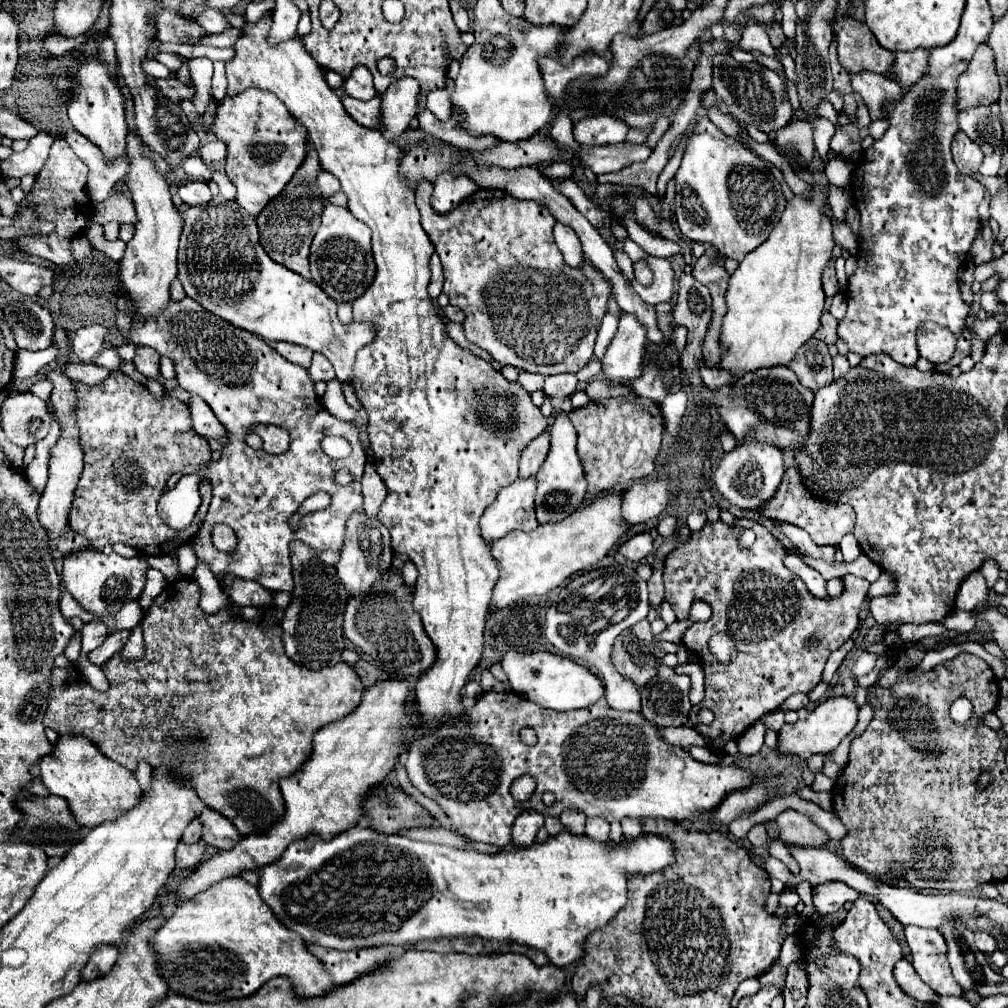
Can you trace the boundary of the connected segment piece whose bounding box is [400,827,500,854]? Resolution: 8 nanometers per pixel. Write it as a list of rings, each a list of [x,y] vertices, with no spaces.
[[[443,827],[432,828],[413,828],[410,830],[402,830],[400,835],[406,836],[411,840],[432,842],[441,845],[449,845],[457,848],[471,848],[484,852],[485,854],[494,854],[500,851],[500,848],[495,845],[489,845],[481,842],[471,841],[466,837],[460,837],[455,832],[452,832]]]

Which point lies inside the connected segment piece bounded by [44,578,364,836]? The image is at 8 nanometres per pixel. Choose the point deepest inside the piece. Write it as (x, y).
(229, 680)

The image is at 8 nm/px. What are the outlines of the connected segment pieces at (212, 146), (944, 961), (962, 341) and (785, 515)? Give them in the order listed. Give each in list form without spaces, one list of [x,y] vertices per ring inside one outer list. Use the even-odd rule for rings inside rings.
[[[212,140],[212,142],[208,142],[208,144],[204,144],[200,148],[200,158],[206,164],[212,164],[212,162],[224,160],[226,158],[226,152],[228,152],[228,146],[222,140]]]
[[[904,926],[904,936],[912,950],[912,964],[918,976],[940,996],[962,996],[962,988],[950,972],[948,946],[944,944],[944,936],[940,936],[936,928],[930,930],[916,926]]]
[[[964,328],[964,332],[962,332],[960,338],[958,338],[958,346],[956,346],[956,352],[954,352],[952,360],[950,360],[948,364],[940,364],[940,366],[936,366],[936,370],[940,370],[940,372],[948,372],[948,370],[950,370],[952,366],[956,366],[962,358],[970,356],[970,348],[972,348],[972,332],[970,332],[968,328]]]
[[[792,466],[784,472],[784,480],[782,480],[780,488],[776,490],[774,498],[764,508],[758,508],[756,512],[764,514],[766,518],[772,518],[776,522],[790,522],[790,524],[806,530],[816,544],[836,546],[844,534],[854,530],[854,510],[848,504],[832,504],[830,500],[814,498],[812,492],[808,492],[808,488],[804,488],[800,470],[796,466]]]

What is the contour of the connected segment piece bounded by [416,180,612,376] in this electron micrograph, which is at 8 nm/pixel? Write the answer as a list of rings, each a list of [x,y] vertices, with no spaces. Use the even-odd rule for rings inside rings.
[[[422,180],[416,186],[416,204],[422,214],[422,228],[442,260],[444,294],[450,298],[452,306],[466,314],[462,326],[468,342],[484,348],[500,364],[510,364],[542,376],[578,372],[584,368],[592,358],[594,340],[606,312],[612,286],[606,276],[588,262],[580,264],[580,268],[568,268],[568,264],[564,264],[552,236],[554,218],[548,208],[530,200],[516,200],[502,190],[480,188],[452,212],[438,216],[430,206],[430,194],[432,184]]]

